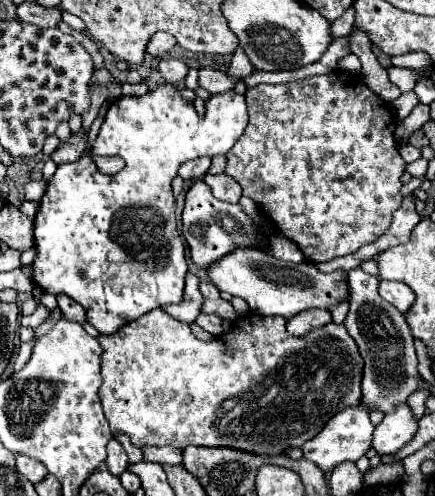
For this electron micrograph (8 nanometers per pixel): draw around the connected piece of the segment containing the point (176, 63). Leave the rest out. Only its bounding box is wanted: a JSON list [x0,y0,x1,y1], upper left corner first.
[160,58,188,84]

